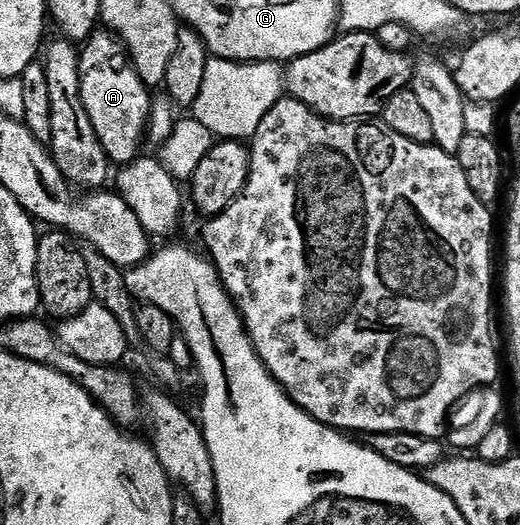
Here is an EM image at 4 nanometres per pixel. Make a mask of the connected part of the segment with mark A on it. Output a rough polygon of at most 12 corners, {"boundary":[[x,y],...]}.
{"boundary":[[109,31],[81,45],[84,108],[111,165],[139,159],[152,92]]}

